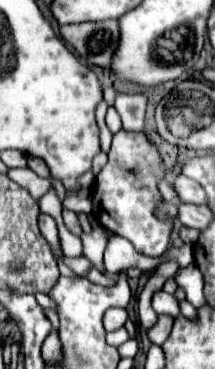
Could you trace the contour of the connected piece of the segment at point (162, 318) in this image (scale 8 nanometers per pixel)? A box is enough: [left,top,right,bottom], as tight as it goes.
[147,315,173,345]

